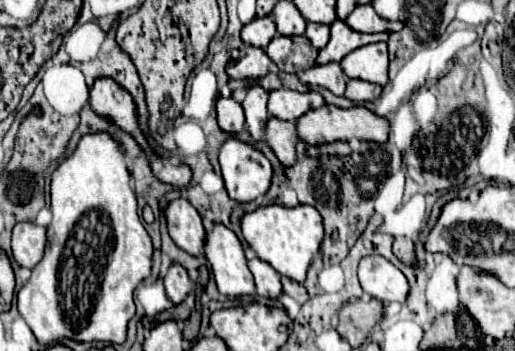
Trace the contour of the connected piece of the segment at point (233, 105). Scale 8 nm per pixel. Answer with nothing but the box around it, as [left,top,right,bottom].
[217,96,245,134]

